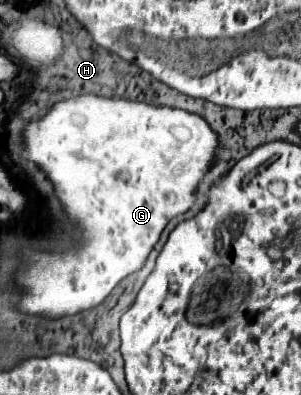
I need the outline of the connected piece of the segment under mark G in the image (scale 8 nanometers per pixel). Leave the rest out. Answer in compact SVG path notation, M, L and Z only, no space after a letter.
M83 94L57 102L41 120L25 126L25 146L27 158L41 166L55 184L57 196L65 204L69 218L77 220L83 228L85 244L79 252L27 252L27 268L17 278L25 292L25 298L19 300L23 312L61 318L97 306L115 284L145 264L145 258L157 244L167 222L191 208L195 186L213 160L217 136L201 116L179 108Z

